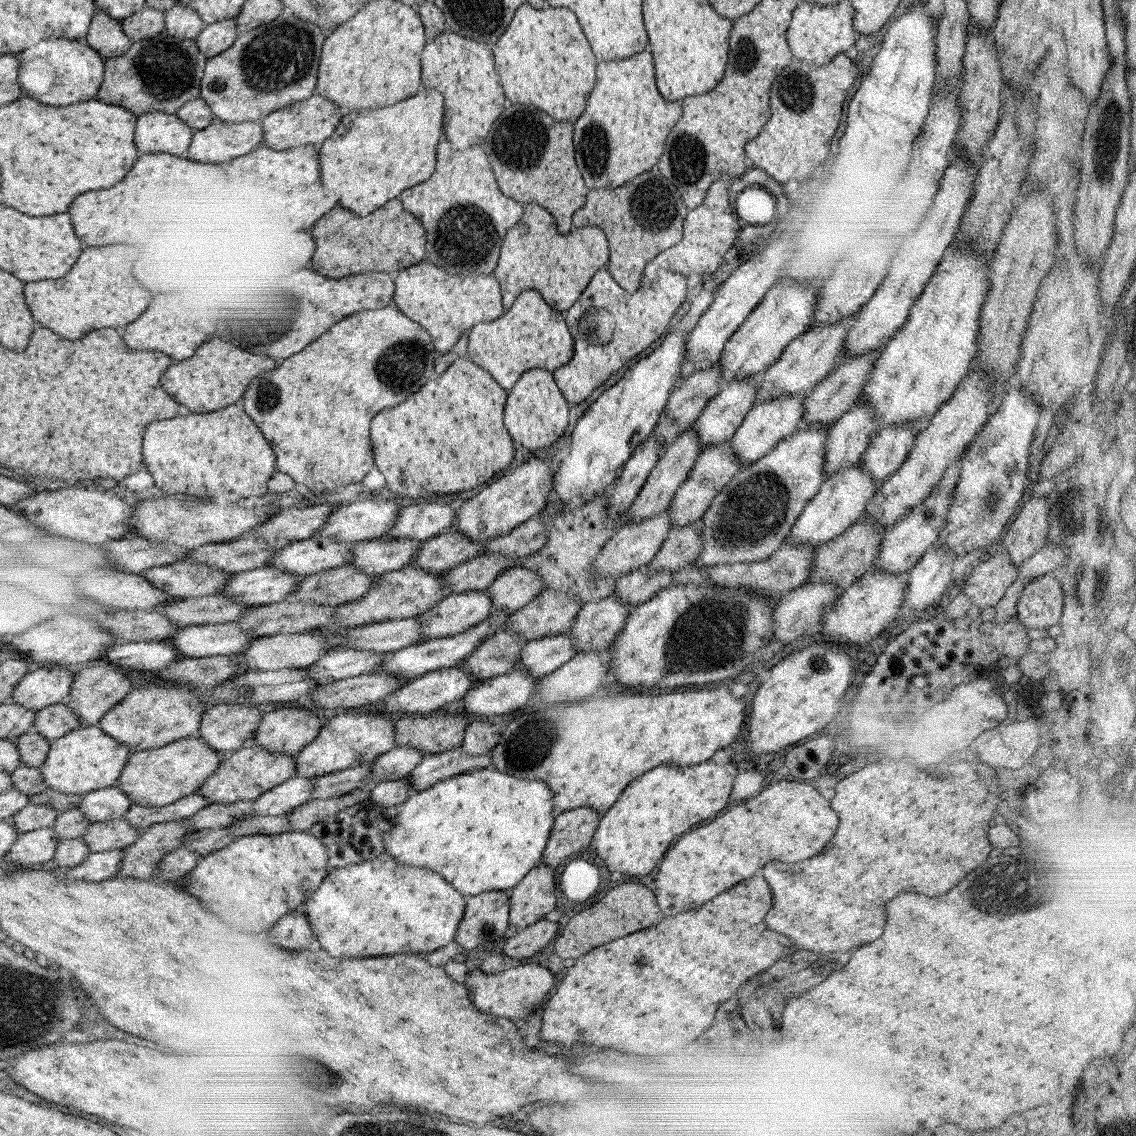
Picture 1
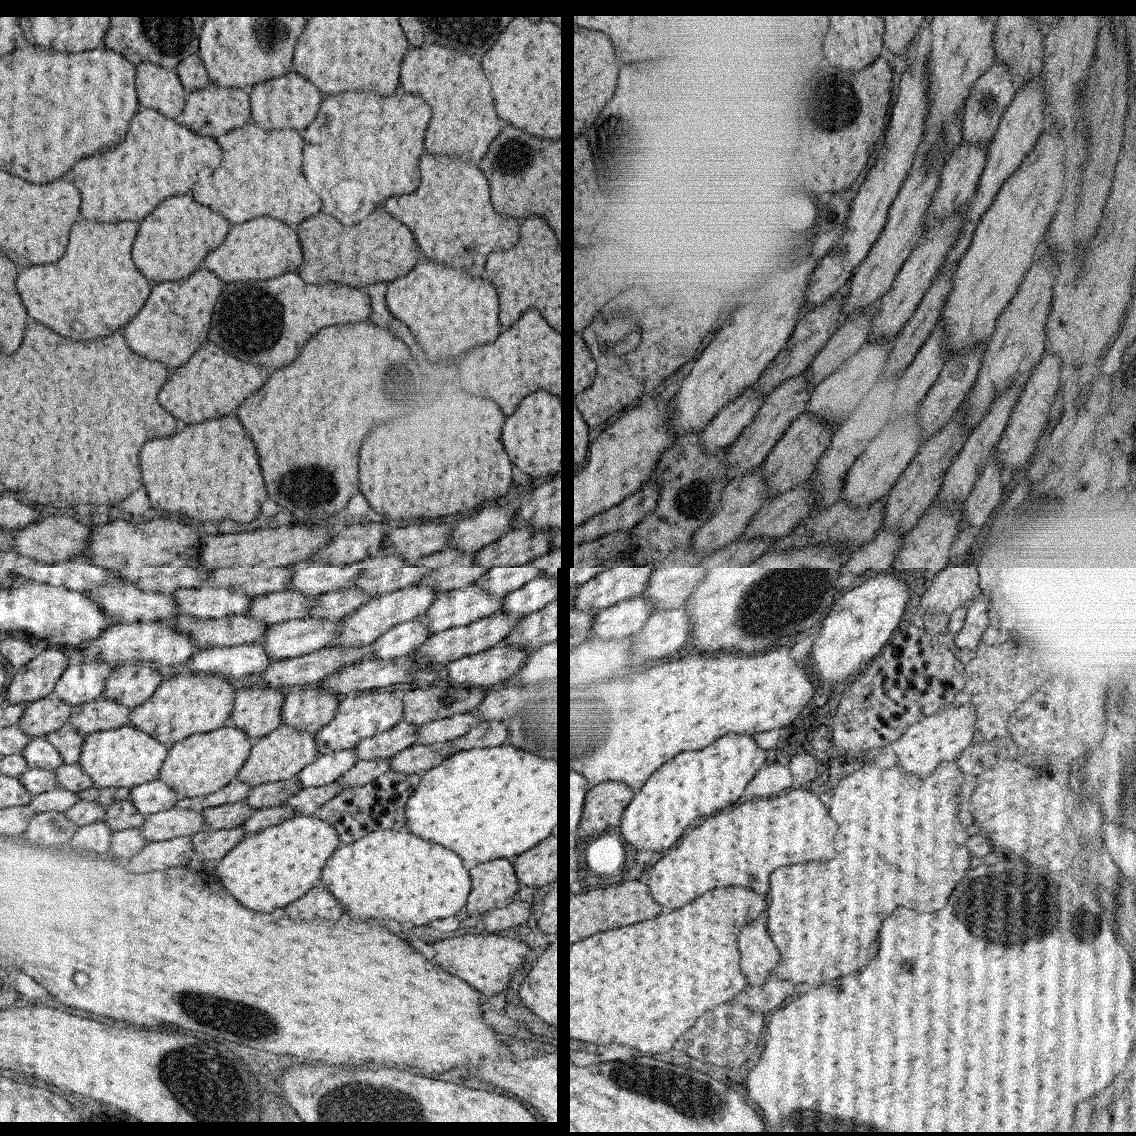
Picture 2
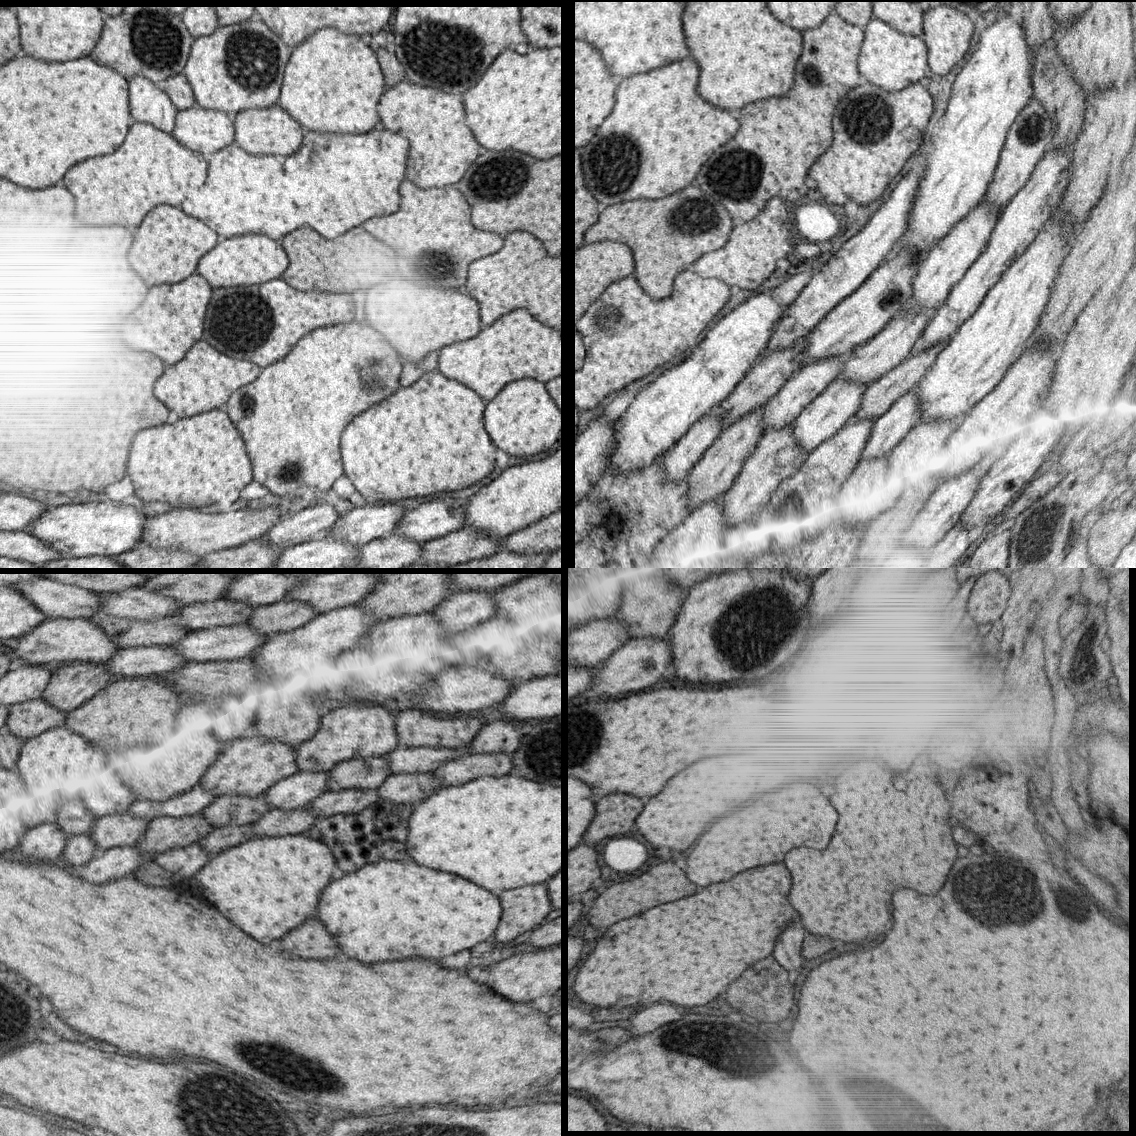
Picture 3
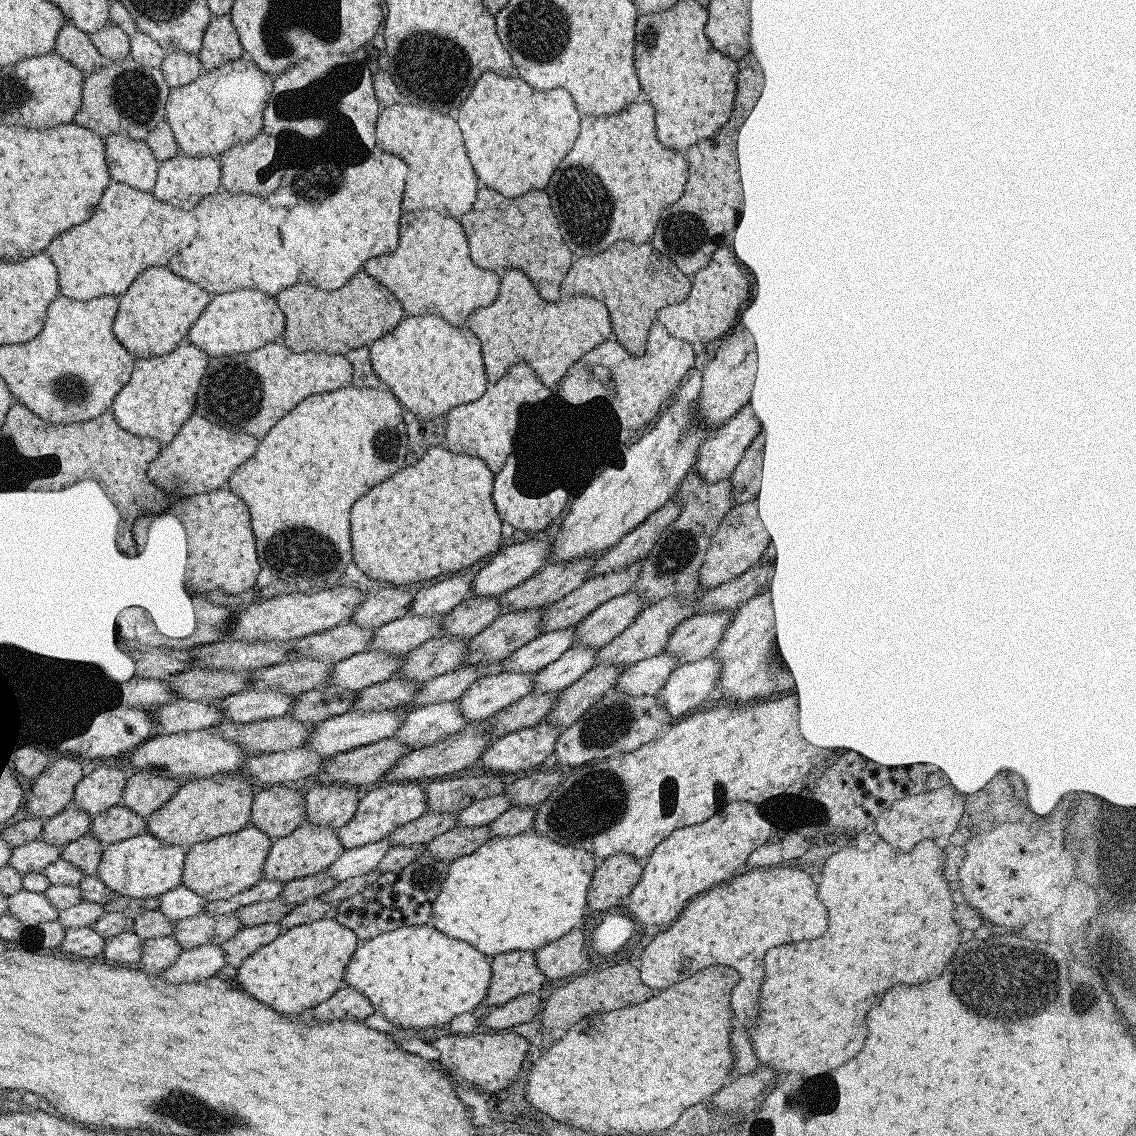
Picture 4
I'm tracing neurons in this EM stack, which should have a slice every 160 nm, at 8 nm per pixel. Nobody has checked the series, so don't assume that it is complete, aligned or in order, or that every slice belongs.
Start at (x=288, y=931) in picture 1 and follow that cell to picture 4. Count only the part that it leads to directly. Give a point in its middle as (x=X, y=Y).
(x=347, y=1003)

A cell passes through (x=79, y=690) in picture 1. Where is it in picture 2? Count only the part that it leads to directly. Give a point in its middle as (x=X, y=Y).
(x=129, y=686)

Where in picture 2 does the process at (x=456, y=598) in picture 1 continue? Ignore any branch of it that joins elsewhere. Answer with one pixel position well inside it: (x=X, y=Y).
(x=506, y=577)

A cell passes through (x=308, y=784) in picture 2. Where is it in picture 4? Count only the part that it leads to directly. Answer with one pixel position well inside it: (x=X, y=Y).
(x=356, y=863)

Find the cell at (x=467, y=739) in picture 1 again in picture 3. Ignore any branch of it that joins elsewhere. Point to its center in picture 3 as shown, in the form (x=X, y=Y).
(x=502, y=737)

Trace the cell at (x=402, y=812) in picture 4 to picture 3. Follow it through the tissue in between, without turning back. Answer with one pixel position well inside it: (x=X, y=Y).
(x=367, y=731)

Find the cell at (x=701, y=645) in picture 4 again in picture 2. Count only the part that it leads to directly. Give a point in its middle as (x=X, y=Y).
(x=668, y=588)

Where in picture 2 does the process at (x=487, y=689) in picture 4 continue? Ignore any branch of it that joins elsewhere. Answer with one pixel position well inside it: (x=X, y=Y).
(x=454, y=610)

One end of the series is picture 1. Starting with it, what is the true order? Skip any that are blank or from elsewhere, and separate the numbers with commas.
1, 3, 2, 4

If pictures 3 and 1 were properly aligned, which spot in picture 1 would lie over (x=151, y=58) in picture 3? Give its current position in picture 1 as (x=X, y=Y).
(x=165, y=80)

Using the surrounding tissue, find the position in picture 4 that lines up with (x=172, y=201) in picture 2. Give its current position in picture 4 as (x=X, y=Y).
(x=149, y=283)

